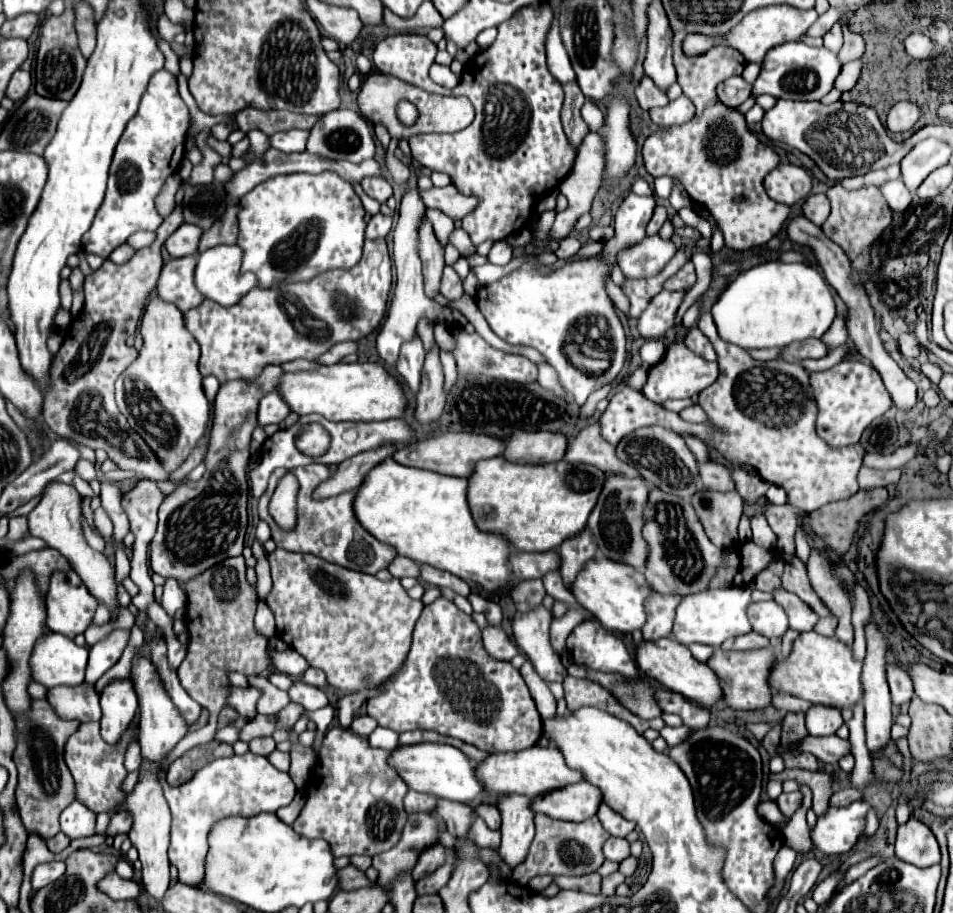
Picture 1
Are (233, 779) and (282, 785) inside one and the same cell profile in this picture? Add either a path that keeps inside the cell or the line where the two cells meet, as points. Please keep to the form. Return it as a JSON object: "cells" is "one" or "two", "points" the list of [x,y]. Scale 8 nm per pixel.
{"cells":"one","points":[[257,775]]}

